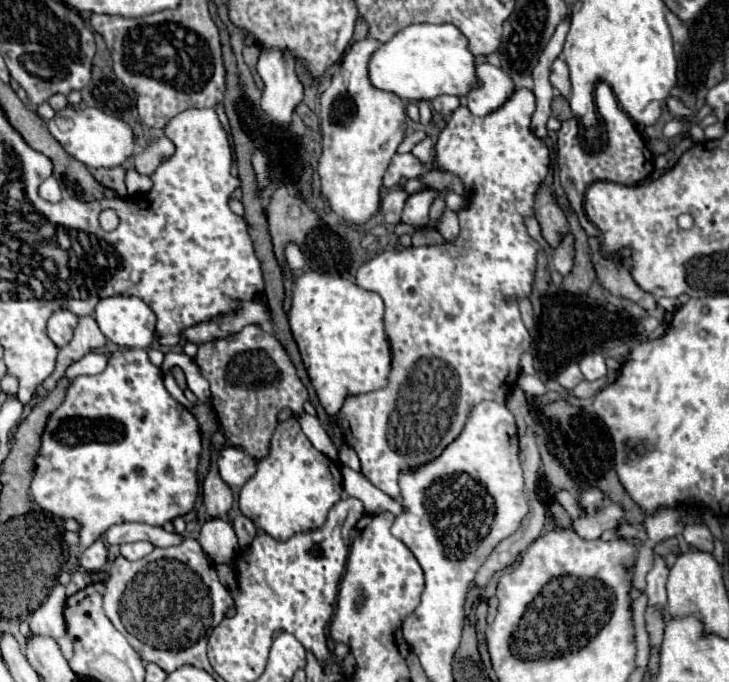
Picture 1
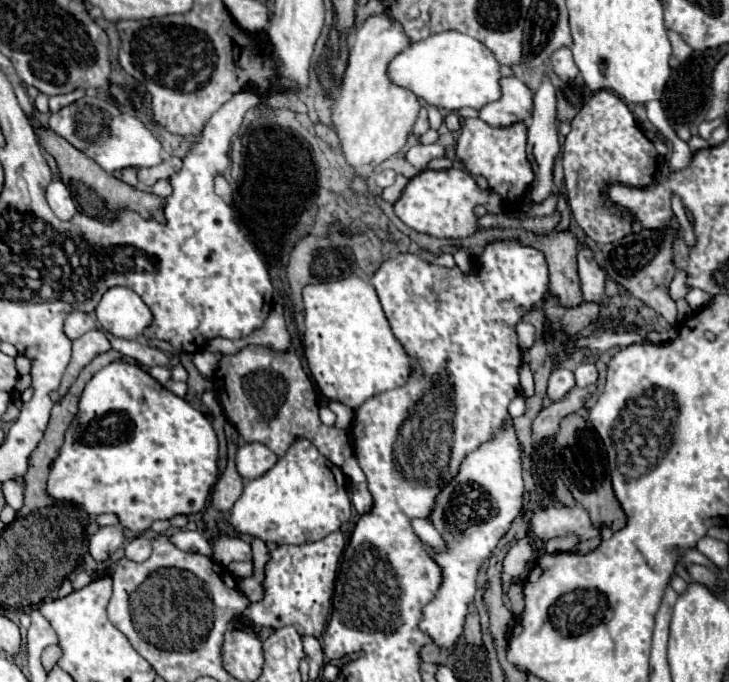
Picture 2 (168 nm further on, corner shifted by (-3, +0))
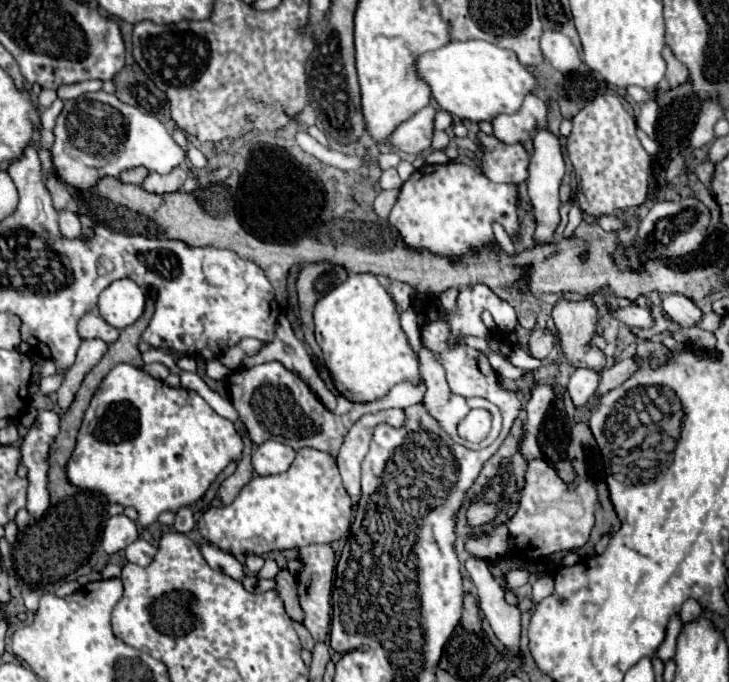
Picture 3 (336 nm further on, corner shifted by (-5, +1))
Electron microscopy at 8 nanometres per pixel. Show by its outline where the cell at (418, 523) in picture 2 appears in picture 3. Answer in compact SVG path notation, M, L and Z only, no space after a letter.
M470 556L464 566L478 588L480 608L486 614L496 638L506 646L506 650L520 656L520 610L504 600L504 590L488 572L484 558Z

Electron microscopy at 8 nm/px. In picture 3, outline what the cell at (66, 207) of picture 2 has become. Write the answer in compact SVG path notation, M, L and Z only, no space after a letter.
M64 208L60 210L58 214L58 220L60 220L60 232L68 238L76 238L80 232L82 232L82 224L80 224L80 218L76 212Z

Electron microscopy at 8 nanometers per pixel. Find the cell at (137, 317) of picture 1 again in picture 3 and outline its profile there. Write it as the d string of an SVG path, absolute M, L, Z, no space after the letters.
M130 278L112 282L98 300L100 316L114 328L132 326L144 312L144 290Z

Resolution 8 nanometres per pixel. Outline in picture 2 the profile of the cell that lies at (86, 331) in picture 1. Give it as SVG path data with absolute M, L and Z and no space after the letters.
M88 331L80 339L72 341L72 361L62 377L62 383L58 387L58 395L64 397L66 389L70 389L70 385L76 381L82 367L88 365L96 355L106 353L108 349L110 349L110 341L106 339L106 335L102 331Z

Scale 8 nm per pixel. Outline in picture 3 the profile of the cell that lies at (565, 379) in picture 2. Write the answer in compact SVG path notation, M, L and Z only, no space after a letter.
M538 384L528 400L528 418L524 422L524 438L520 440L522 452L528 458L528 472L526 472L526 486L520 492L514 492L510 496L510 500L516 500L520 504L516 516L502 524L502 526L492 526L490 532L486 534L478 534L472 536L466 544L466 548L470 550L470 554L484 558L484 560L498 560L502 556L508 554L516 554L522 552L524 556L530 558L538 558L538 556L548 556L554 552L562 552L562 550L574 550L580 548L588 542L590 530L594 526L594 500L596 500L596 490L592 488L592 484L588 484L586 480L580 482L580 486L570 488L566 486L558 474L554 472L554 468L550 468L542 458L540 458L540 448L536 442L536 432L538 426L544 418L544 414L548 412L548 408L558 400L558 388L552 384Z

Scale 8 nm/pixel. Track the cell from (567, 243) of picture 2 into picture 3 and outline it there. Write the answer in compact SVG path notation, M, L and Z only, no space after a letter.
M592 298L586 300L558 300L552 318L560 336L564 354L574 366L586 366L588 342L594 336L598 312Z

